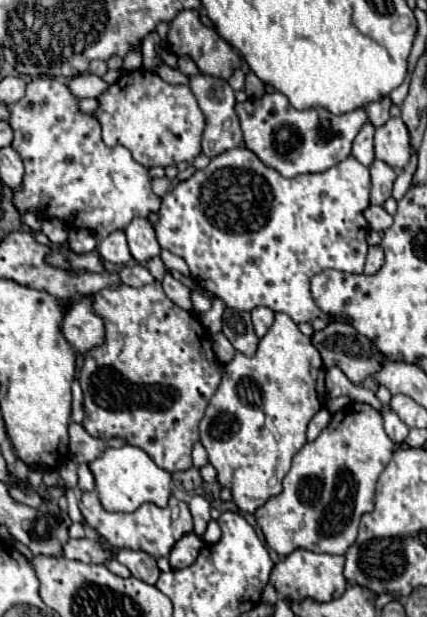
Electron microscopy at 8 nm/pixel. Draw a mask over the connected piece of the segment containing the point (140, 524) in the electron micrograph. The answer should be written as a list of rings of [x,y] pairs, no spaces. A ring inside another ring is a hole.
[[[82,492],[80,498],[80,512],[86,518],[86,524],[92,526],[108,544],[116,548],[130,548],[130,550],[142,550],[148,552],[154,558],[168,556],[174,542],[180,540],[182,534],[192,532],[192,516],[186,502],[170,498],[166,508],[158,508],[154,504],[142,504],[136,508],[136,512],[106,512],[96,496],[96,492]]]

